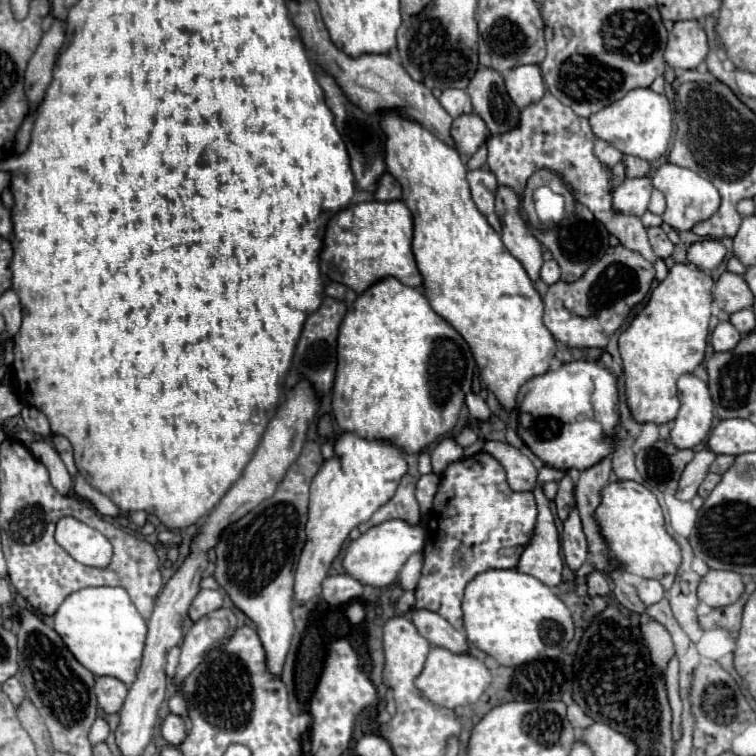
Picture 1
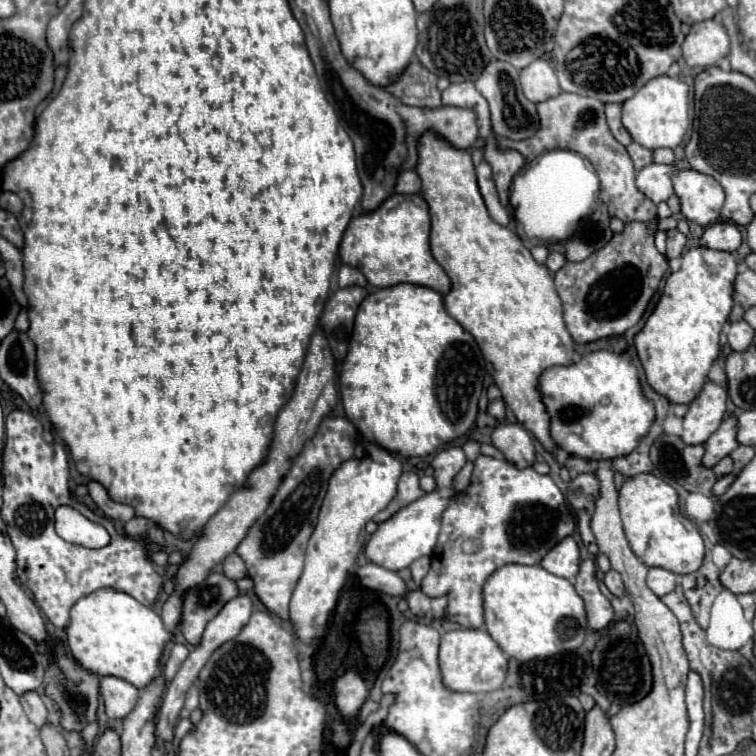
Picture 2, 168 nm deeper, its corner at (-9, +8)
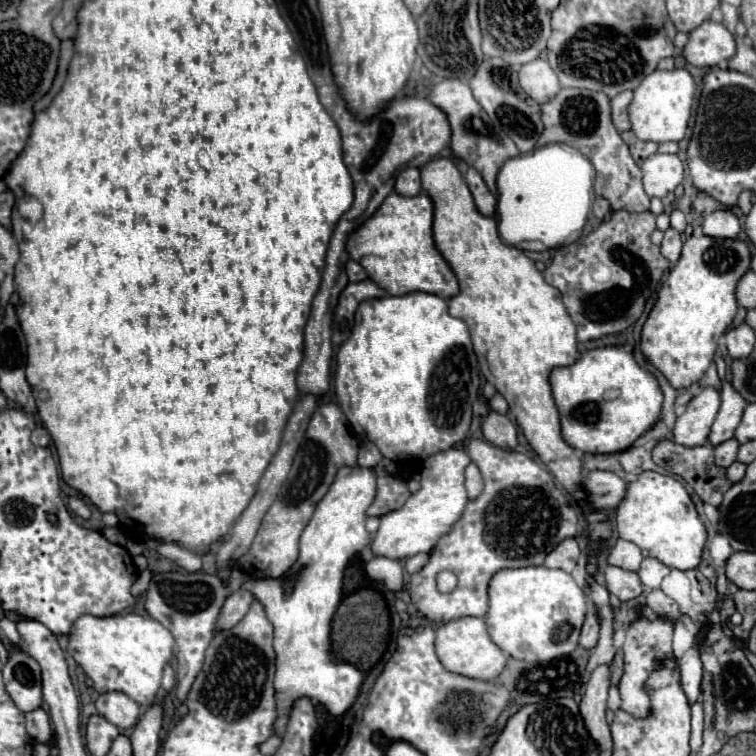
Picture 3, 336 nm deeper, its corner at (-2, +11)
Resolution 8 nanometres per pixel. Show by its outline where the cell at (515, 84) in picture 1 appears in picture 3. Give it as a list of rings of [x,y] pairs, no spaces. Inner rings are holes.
[[[533,60],[519,70],[519,84],[535,102],[545,104],[561,90],[559,80],[547,60]]]

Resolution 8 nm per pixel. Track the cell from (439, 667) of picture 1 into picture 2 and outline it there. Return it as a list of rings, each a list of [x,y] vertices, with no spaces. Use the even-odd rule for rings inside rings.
[[[456,629],[448,631],[440,643],[440,671],[442,683],[454,693],[488,693],[496,691],[506,677],[508,659],[494,639],[478,629]]]

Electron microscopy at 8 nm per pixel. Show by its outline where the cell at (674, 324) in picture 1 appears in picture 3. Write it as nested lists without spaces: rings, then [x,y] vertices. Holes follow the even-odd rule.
[[[689,236],[679,262],[661,284],[657,302],[641,332],[641,350],[675,390],[691,388],[713,362],[717,342],[737,314],[735,288],[749,270],[751,250],[739,238]]]

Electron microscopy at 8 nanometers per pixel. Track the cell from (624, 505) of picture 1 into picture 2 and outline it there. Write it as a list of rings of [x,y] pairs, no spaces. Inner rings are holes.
[[[650,473],[630,477],[618,489],[618,505],[626,539],[644,565],[662,567],[676,575],[694,573],[702,565],[704,543],[698,527],[680,513],[678,493],[666,481]]]

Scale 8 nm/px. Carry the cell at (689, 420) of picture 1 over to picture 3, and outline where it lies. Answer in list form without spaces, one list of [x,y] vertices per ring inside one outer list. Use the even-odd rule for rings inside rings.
[[[703,388],[685,408],[685,412],[677,418],[673,434],[675,442],[687,448],[703,446],[709,440],[711,424],[719,412],[721,394],[715,388]]]

